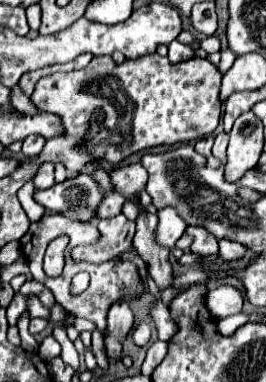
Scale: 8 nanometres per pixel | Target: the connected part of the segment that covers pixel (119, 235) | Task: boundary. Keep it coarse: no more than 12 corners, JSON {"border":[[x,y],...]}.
{"border":[[125,215],[101,219],[99,251],[87,261],[105,263],[131,247],[135,223]]}

